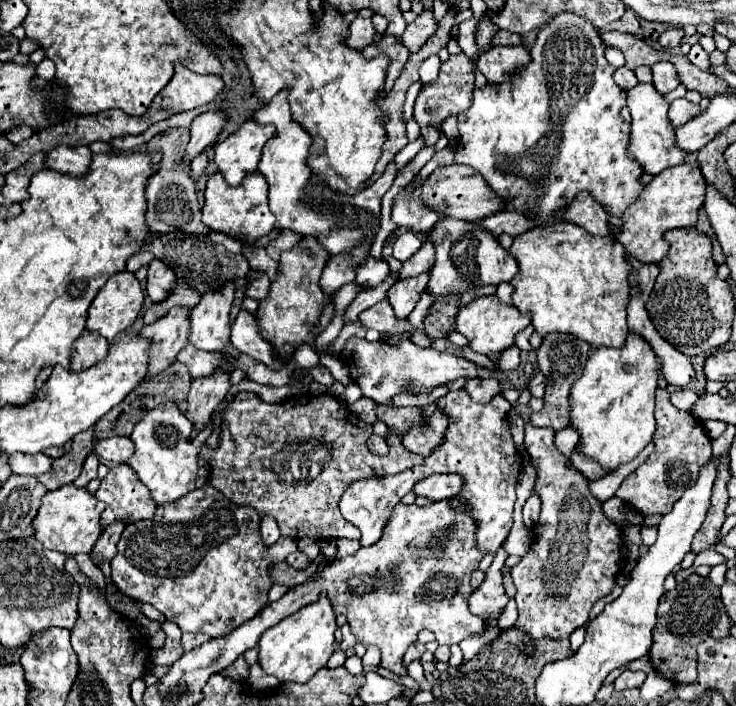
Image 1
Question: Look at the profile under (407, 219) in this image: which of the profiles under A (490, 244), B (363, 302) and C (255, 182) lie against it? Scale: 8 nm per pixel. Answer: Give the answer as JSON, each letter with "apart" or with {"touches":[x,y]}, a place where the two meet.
{"A":{"touches":[432,227]},"B":"apart","C":"apart"}

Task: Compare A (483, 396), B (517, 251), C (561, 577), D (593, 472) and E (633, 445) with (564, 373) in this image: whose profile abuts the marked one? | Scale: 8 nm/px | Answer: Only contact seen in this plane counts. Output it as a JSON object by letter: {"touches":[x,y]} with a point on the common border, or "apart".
{"A":"apart","B":{"touches":[570,334]},"C":{"touches":[541,426]},"D":"apart","E":{"touches":[572,385]}}

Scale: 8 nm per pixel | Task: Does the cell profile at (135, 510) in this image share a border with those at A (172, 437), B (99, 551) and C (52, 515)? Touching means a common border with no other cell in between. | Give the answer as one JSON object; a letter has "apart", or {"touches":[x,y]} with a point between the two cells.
{"A":{"touches":[142,483]},"B":{"touches":[114,522]},"C":{"touches":[102,511]}}

